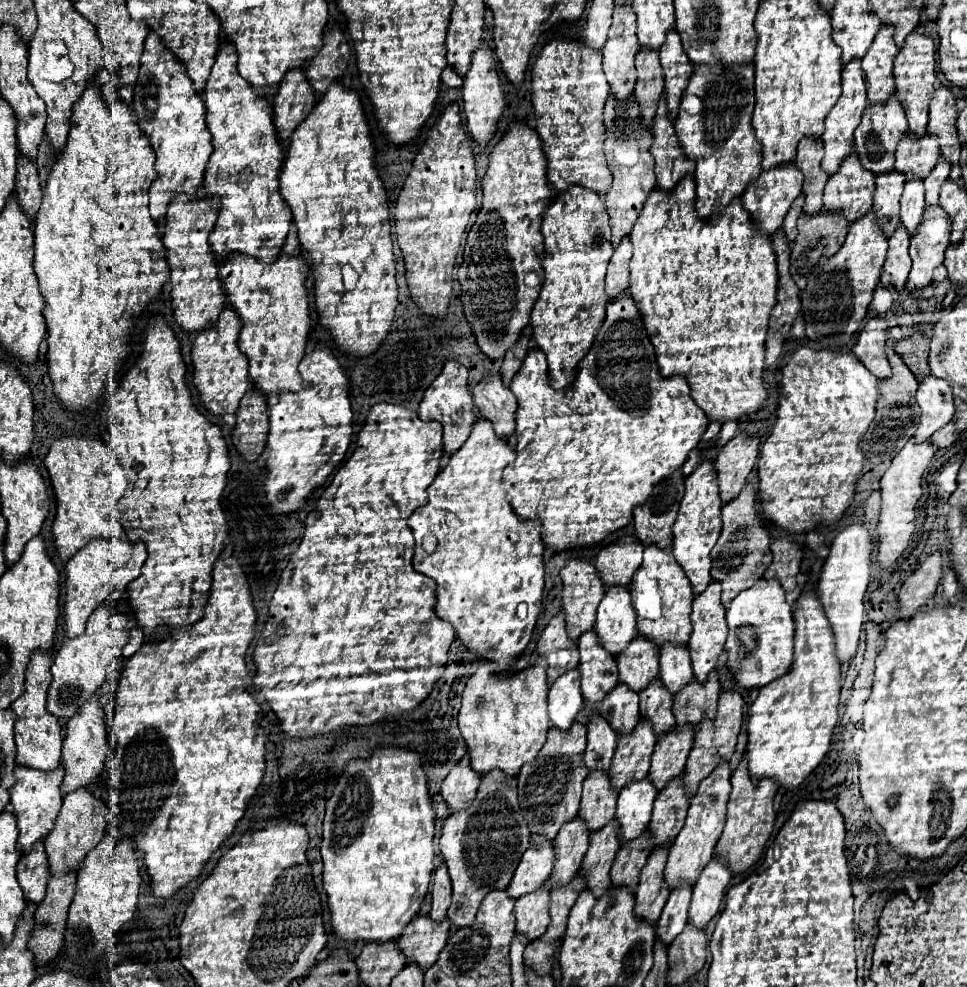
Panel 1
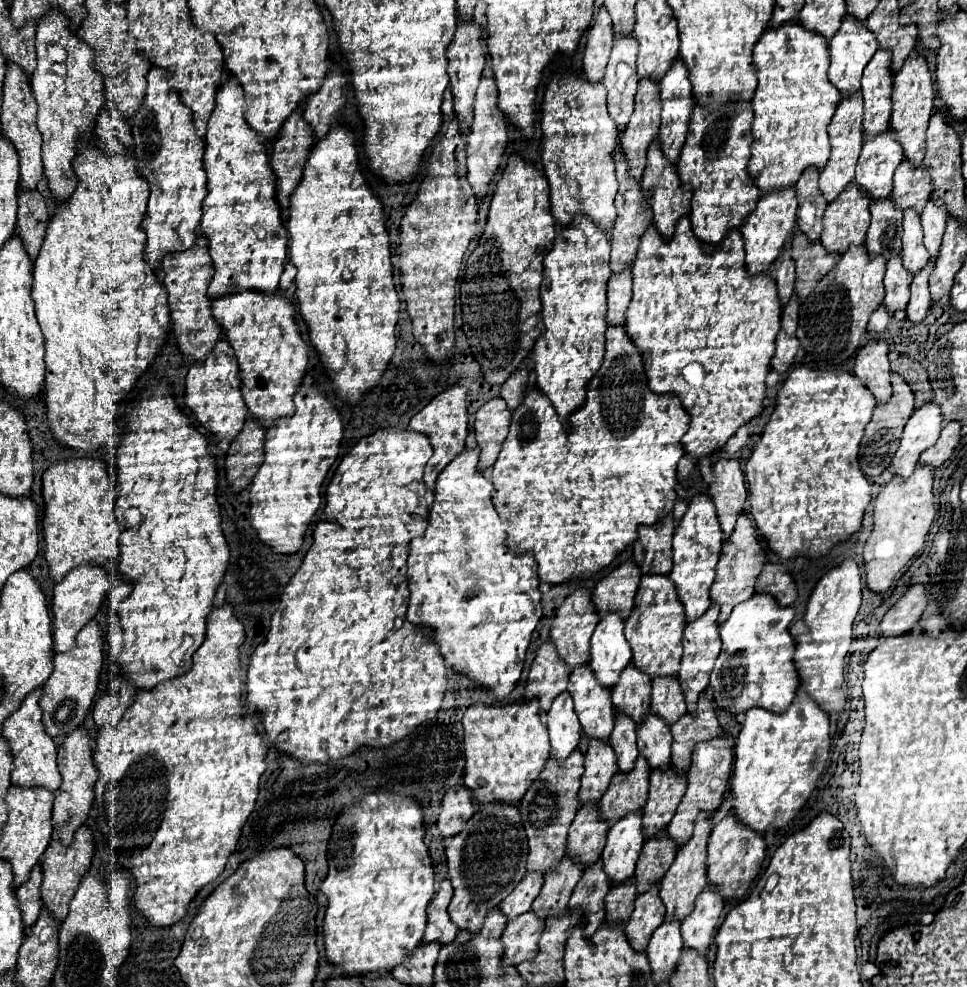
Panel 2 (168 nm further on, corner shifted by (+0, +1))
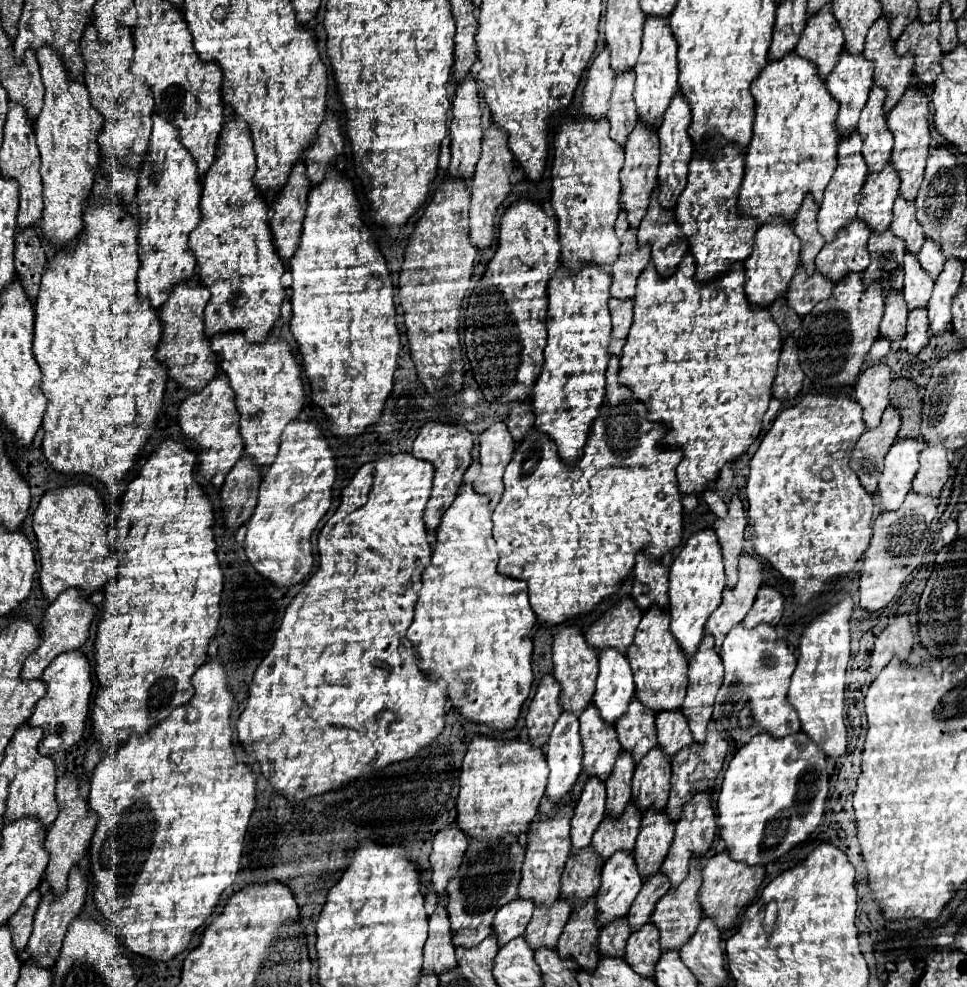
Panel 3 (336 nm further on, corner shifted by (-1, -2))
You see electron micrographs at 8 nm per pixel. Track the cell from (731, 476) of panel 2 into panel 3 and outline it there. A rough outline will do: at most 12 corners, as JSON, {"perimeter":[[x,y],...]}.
{"perimeter":[[733,495],[727,519],[715,521],[727,575],[737,583],[737,563],[743,553],[747,515]]}

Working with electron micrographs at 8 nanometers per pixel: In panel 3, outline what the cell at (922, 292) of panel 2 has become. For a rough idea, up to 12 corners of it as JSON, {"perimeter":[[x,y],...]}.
{"perimeter":[[913,309],[901,347],[917,355],[927,343],[925,309]]}

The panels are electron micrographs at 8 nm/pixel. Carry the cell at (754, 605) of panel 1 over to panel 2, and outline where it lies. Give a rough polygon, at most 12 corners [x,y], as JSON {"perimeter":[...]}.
{"perimeter":[[768,594],[720,626],[710,684],[732,714],[784,712],[800,684],[792,606]]}

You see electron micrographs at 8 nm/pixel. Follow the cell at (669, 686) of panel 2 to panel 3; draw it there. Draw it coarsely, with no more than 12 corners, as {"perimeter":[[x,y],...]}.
{"perimeter":[[681,711],[657,713],[657,739],[667,759],[693,743]]}

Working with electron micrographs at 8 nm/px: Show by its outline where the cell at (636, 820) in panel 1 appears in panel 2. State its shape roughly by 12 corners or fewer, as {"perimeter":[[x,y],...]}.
{"perimeter":[[642,810],[608,830],[604,870],[612,882],[634,876],[644,844]]}

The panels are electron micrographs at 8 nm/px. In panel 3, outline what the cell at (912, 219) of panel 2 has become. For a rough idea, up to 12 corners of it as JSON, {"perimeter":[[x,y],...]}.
{"perimeter":[[905,253],[903,297],[909,309],[925,309],[931,277],[913,253]]}

